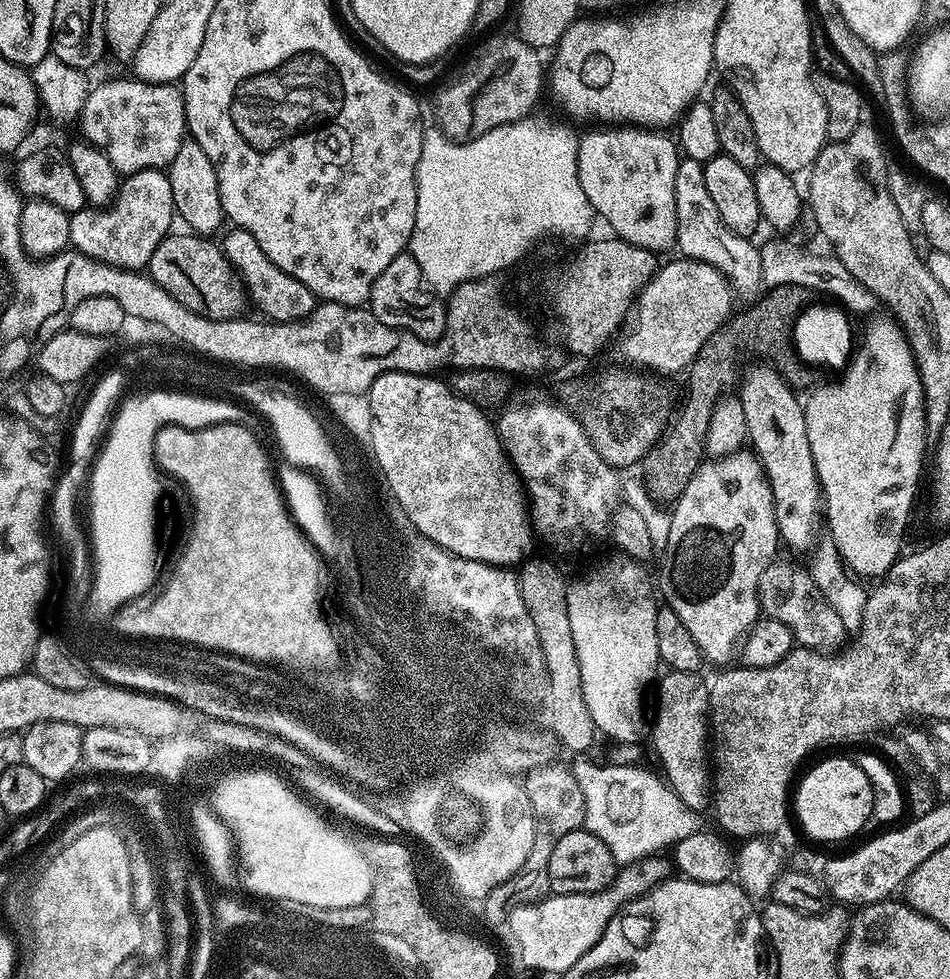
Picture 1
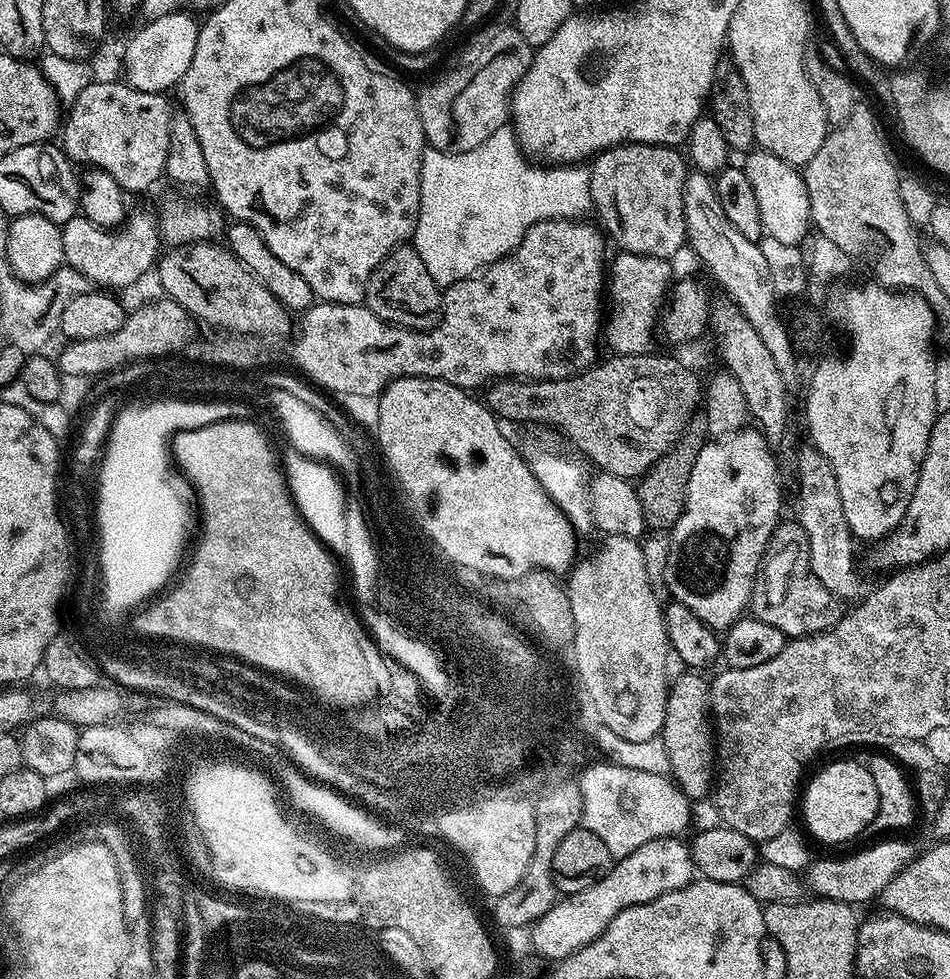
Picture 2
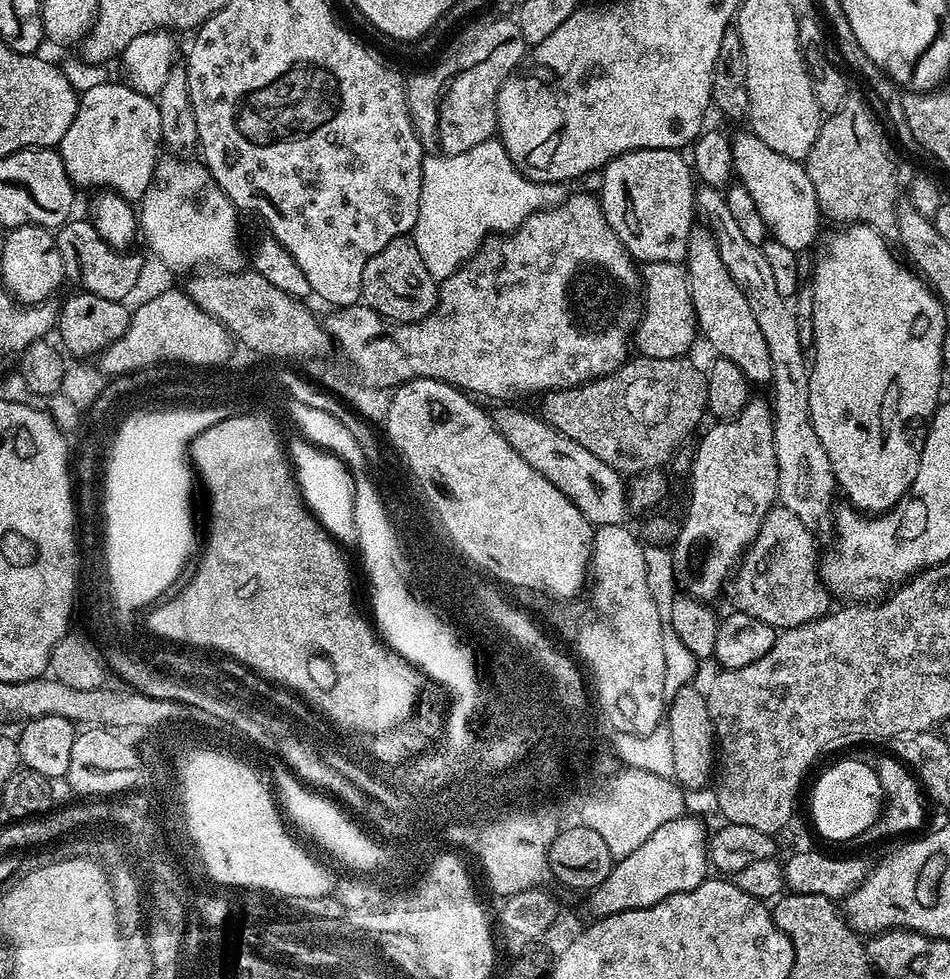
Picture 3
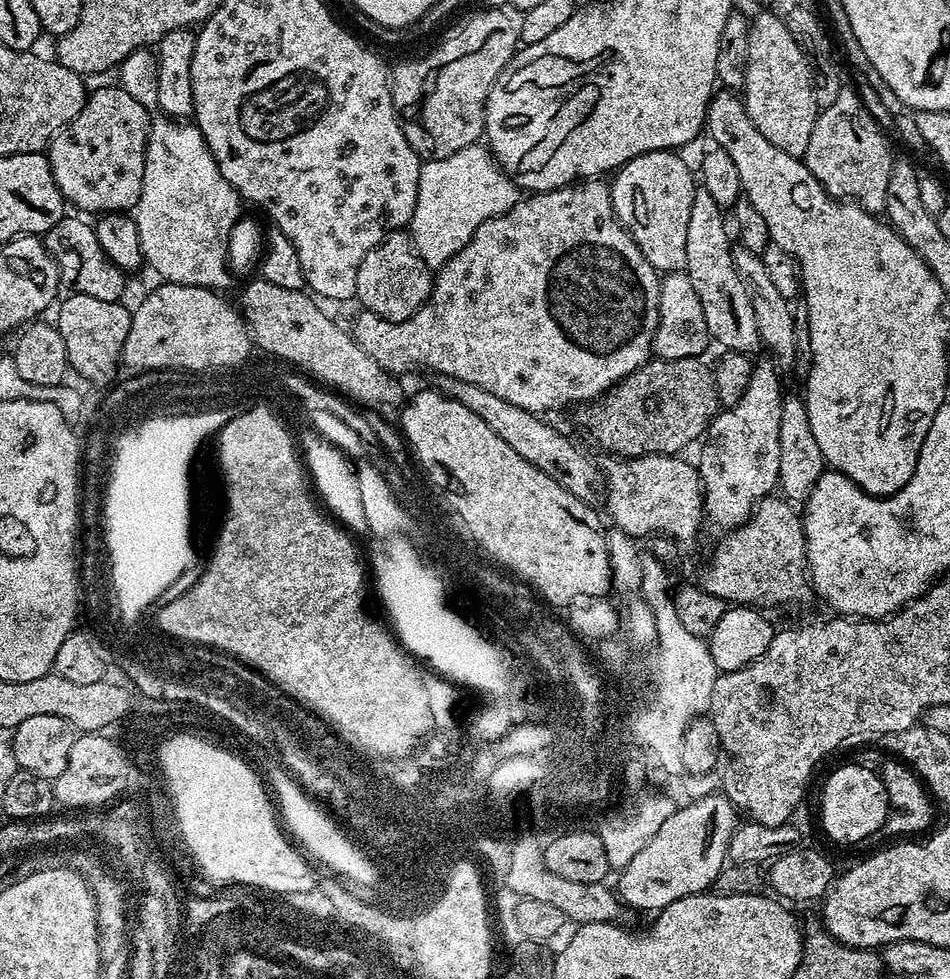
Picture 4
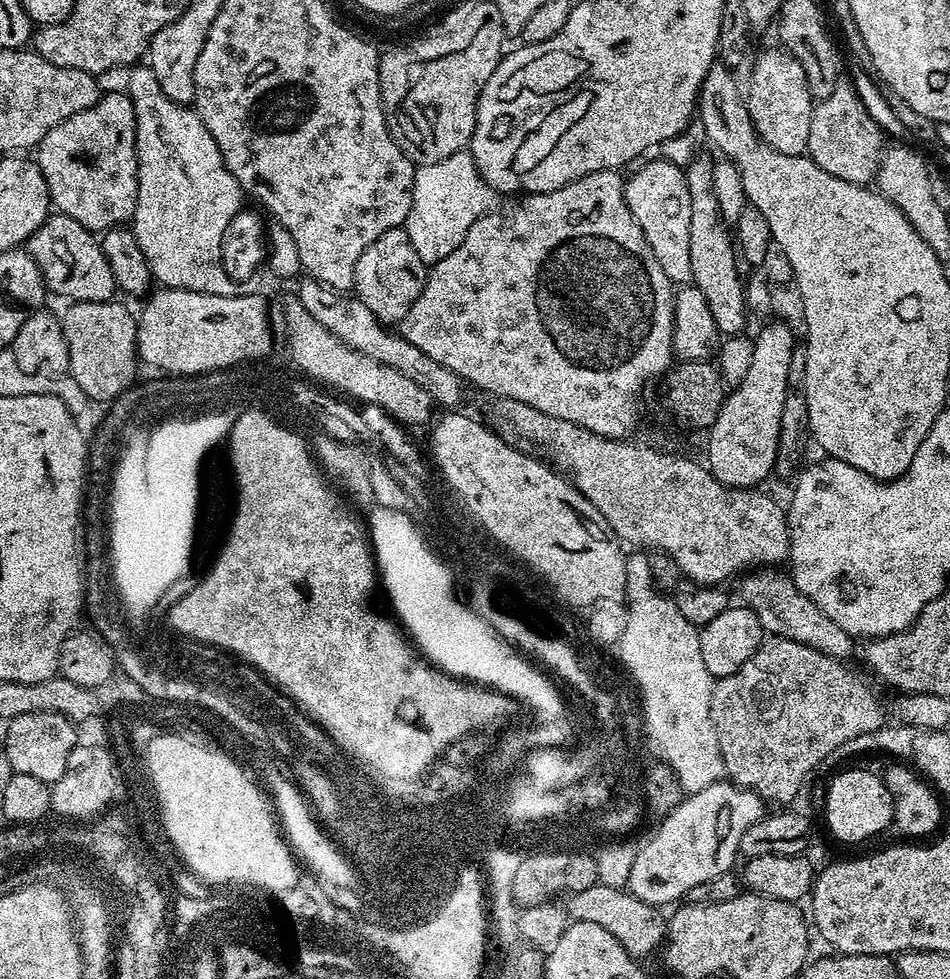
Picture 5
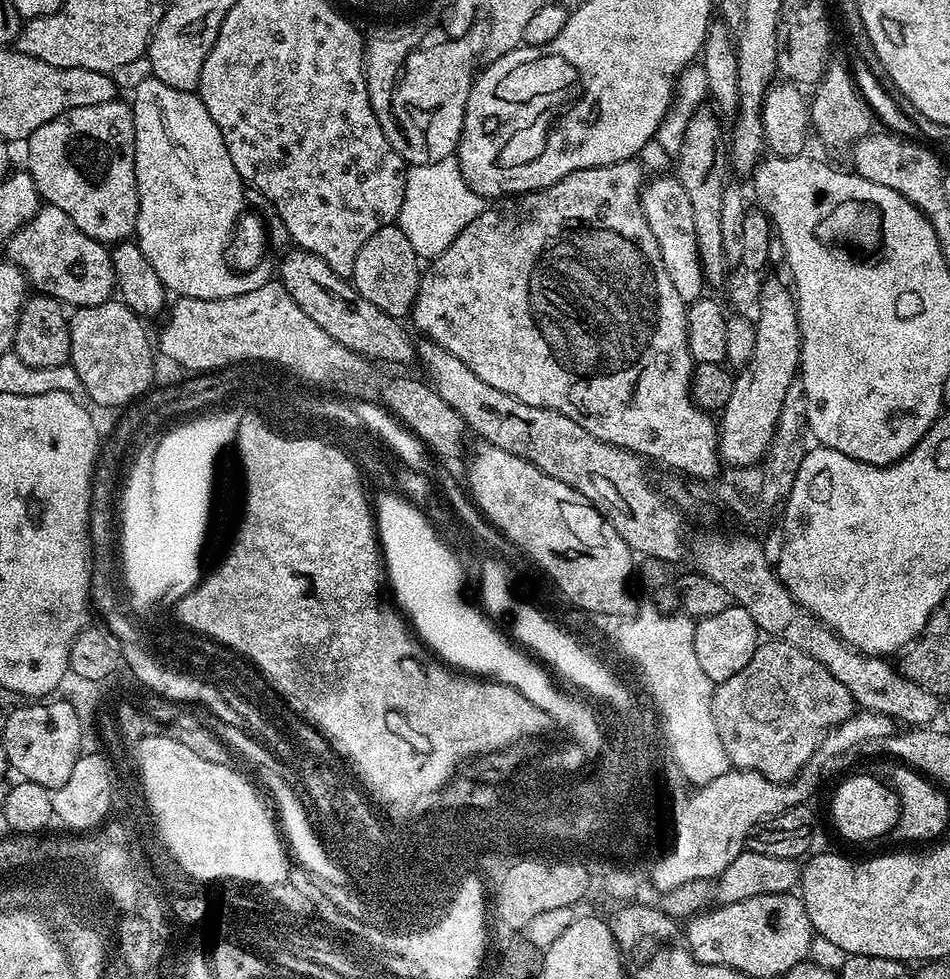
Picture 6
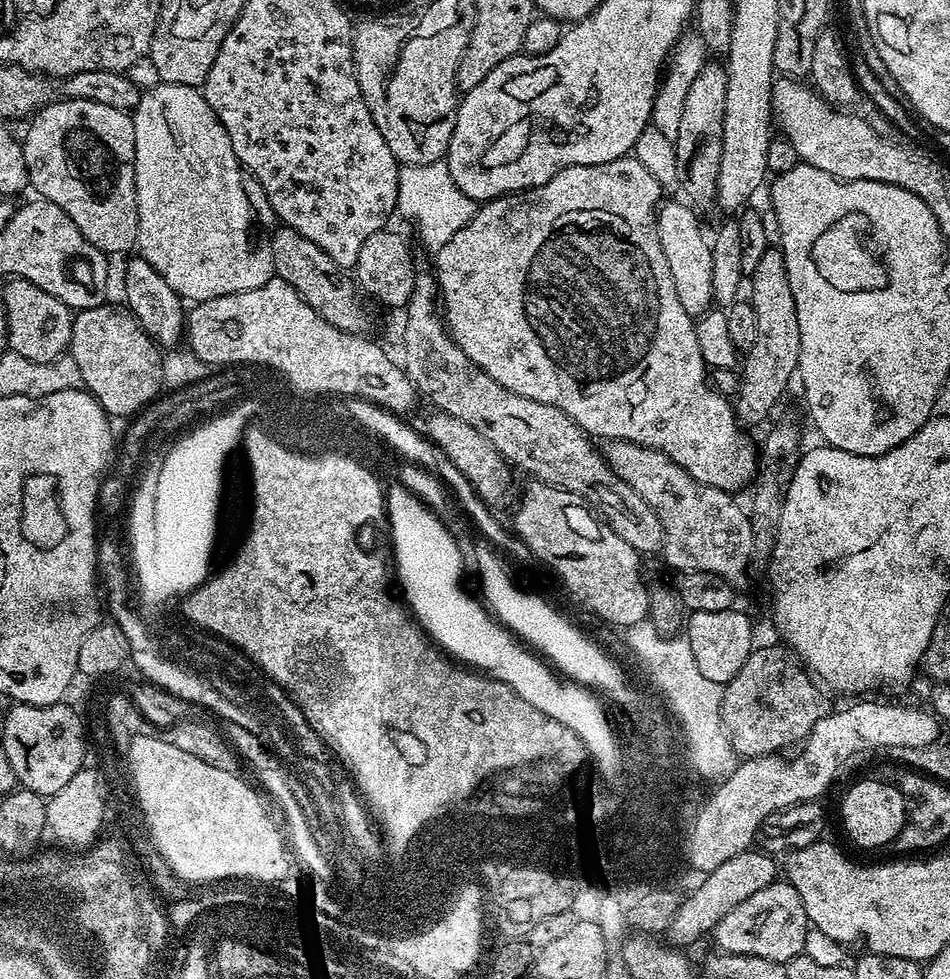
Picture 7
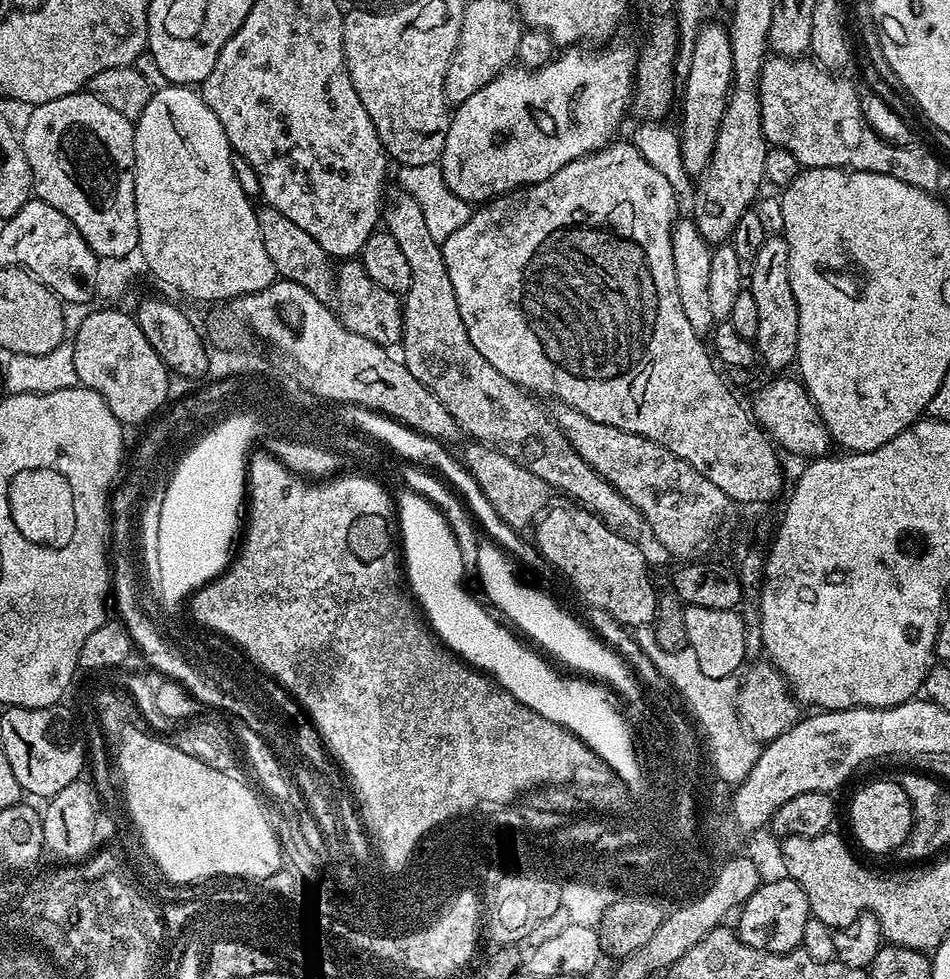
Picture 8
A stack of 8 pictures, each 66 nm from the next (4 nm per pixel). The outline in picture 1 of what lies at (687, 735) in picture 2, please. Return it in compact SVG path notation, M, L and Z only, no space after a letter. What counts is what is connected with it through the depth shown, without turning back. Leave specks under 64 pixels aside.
M671 670L659 677L655 689L656 721L652 724L652 744L664 767L667 785L690 810L703 813L704 807L710 804L710 709L708 684L700 678L695 672Z

